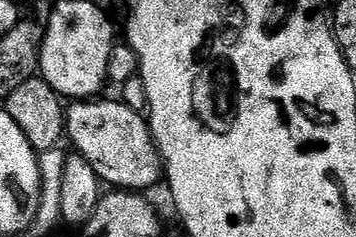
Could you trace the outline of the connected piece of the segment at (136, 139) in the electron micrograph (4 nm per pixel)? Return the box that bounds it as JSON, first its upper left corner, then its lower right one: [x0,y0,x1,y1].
[66,100,162,192]

